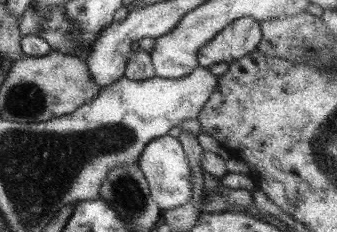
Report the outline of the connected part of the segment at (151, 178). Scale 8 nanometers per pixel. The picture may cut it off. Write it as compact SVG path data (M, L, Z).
M165 134L161 138L153 139L141 152L138 165L139 169L145 173L152 197L163 212L190 202L191 190L193 190L191 165L179 138Z

